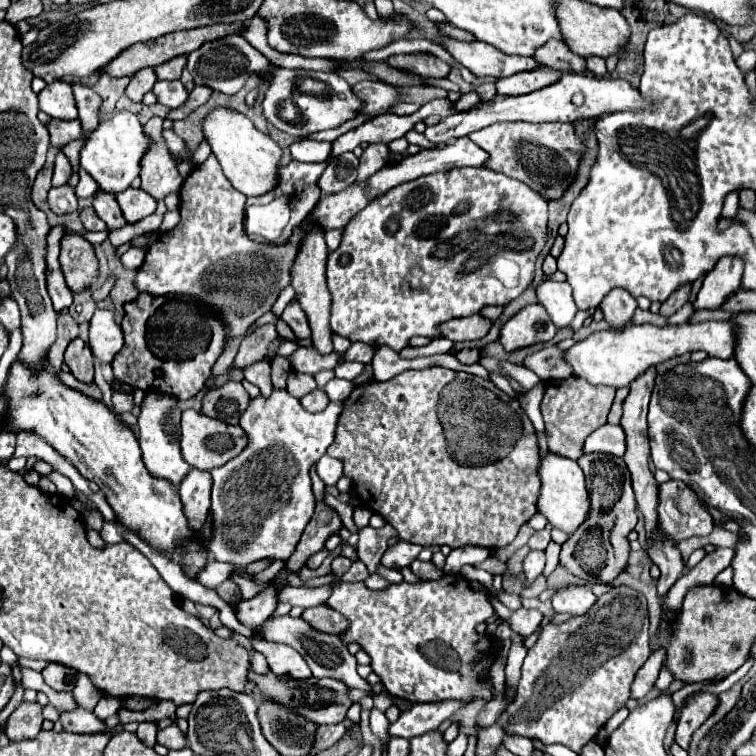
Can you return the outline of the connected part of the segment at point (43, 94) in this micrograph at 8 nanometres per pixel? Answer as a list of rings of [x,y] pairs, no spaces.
[[[55,80],[47,84],[39,94],[39,108],[57,120],[75,120],[77,118],[77,102],[73,96],[73,86],[65,80]]]

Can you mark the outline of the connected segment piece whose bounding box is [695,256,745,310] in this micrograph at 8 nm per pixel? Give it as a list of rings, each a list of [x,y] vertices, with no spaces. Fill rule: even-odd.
[[[723,256],[713,270],[705,276],[703,286],[697,294],[695,308],[709,308],[715,310],[723,304],[723,300],[737,290],[741,284],[741,272],[745,270],[741,256]]]

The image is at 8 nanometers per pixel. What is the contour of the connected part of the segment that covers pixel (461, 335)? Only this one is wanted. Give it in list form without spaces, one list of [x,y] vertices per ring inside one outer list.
[[[473,314],[469,318],[457,318],[457,320],[449,320],[449,322],[441,324],[439,336],[441,338],[449,338],[453,342],[479,340],[479,338],[483,338],[489,332],[491,326],[493,326],[491,320],[481,318],[479,314]]]

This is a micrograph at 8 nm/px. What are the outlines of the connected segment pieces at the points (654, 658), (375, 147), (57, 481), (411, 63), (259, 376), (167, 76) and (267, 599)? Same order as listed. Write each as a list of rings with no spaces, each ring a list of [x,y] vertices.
[[[663,646],[657,648],[649,656],[647,664],[643,668],[640,668],[637,676],[635,676],[635,682],[631,686],[631,699],[640,699],[653,690],[655,680],[659,676],[659,670],[661,670],[661,664],[663,664],[665,656],[667,656],[667,648],[663,648]]]
[[[369,144],[359,159],[359,174],[355,182],[367,180],[375,172],[379,172],[381,166],[387,166],[389,162],[389,150],[385,144]]]
[[[52,470],[52,472],[46,476],[50,479],[57,487],[57,493],[66,498],[72,498],[74,496],[74,486],[69,478]]]
[[[397,54],[389,58],[389,66],[411,70],[419,76],[431,76],[431,78],[445,78],[451,70],[447,62],[435,56],[425,56],[425,54]]]
[[[261,360],[261,362],[255,362],[255,364],[245,366],[243,368],[243,374],[245,374],[245,378],[251,384],[259,386],[259,390],[261,390],[263,396],[269,396],[271,394],[271,390],[273,390],[273,384],[271,384],[271,366],[269,366],[267,360]]]
[[[179,56],[179,58],[173,58],[173,60],[157,66],[155,68],[157,78],[159,80],[177,80],[177,78],[181,78],[181,70],[185,68],[185,60],[187,60],[187,56]]]
[[[277,580],[273,586],[265,588],[261,594],[257,594],[251,600],[241,600],[237,604],[237,620],[247,626],[251,632],[255,632],[255,628],[259,628],[277,608],[277,598],[275,598],[275,588],[281,586],[283,582]]]

